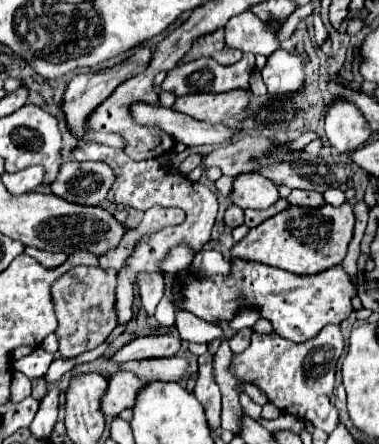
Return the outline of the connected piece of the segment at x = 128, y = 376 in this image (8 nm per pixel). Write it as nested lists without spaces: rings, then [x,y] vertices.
[[[120,372],[108,384],[108,394],[102,398],[102,412],[108,422],[118,416],[124,408],[134,408],[138,388],[144,388],[146,380],[138,380],[134,372]]]

